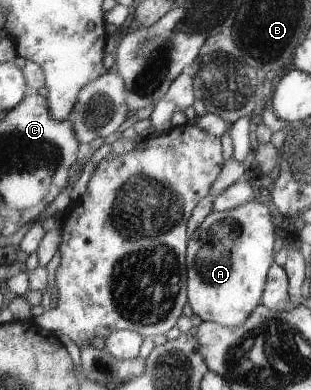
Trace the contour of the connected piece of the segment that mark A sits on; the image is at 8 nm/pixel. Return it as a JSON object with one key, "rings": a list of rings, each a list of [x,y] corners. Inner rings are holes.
{"rings":[[[256,198],[236,209],[208,214],[188,244],[188,304],[194,314],[224,327],[243,324],[264,295],[276,236],[268,206]]]}

